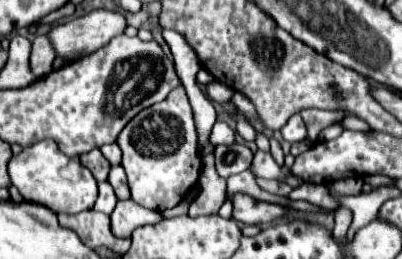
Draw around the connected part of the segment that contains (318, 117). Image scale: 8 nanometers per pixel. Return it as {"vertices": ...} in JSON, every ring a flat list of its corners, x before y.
{"vertices":[[305,109,305,111,301,111,301,117,303,117,305,125,307,125,307,139,311,143,315,143,319,133,325,127,343,121,347,115,349,115,347,111,321,111,321,109]]}

